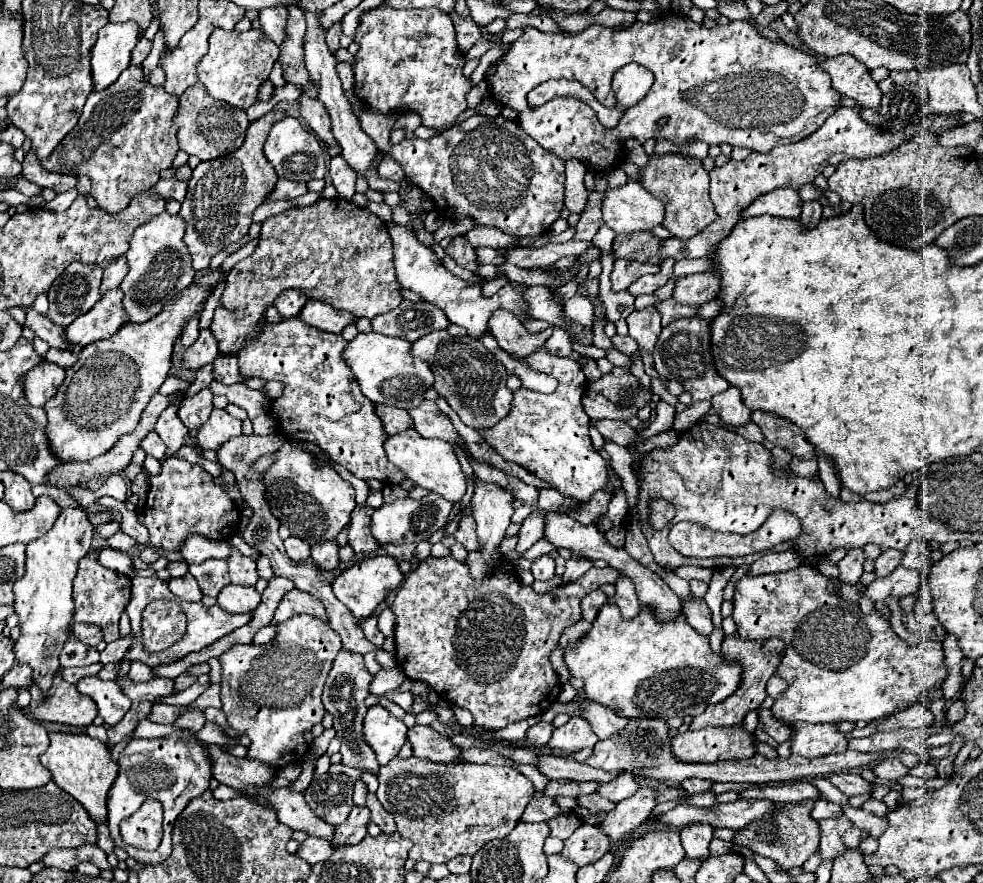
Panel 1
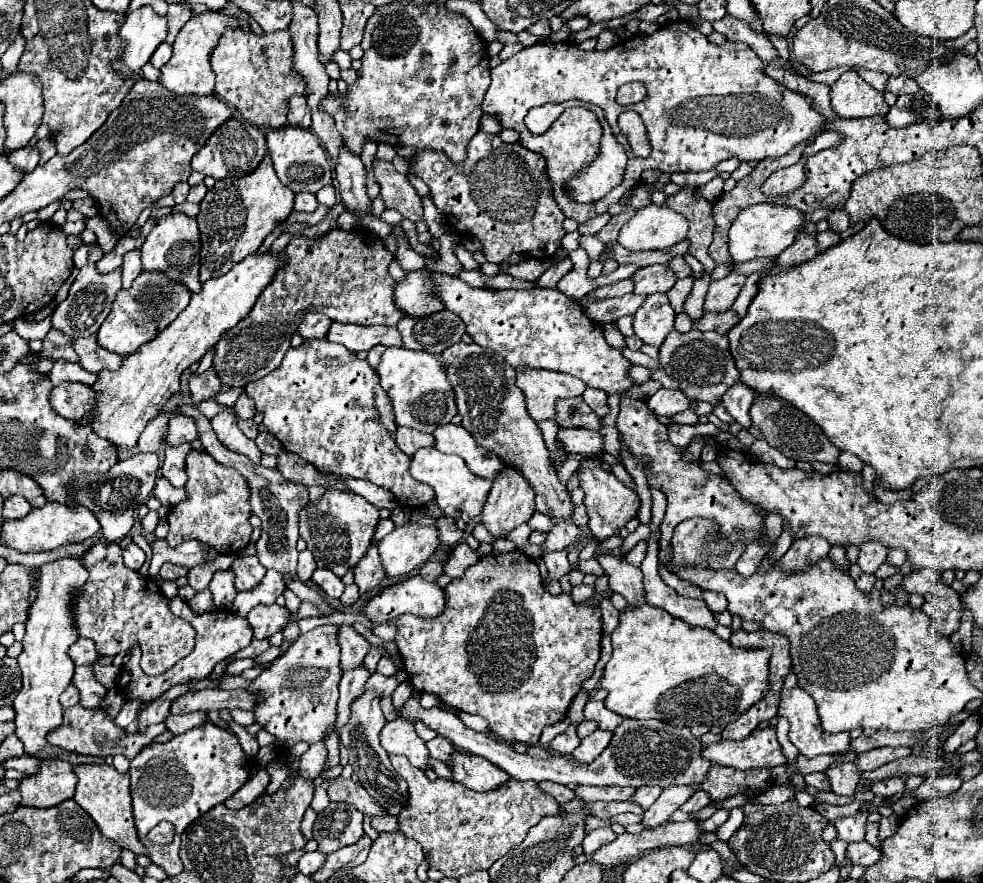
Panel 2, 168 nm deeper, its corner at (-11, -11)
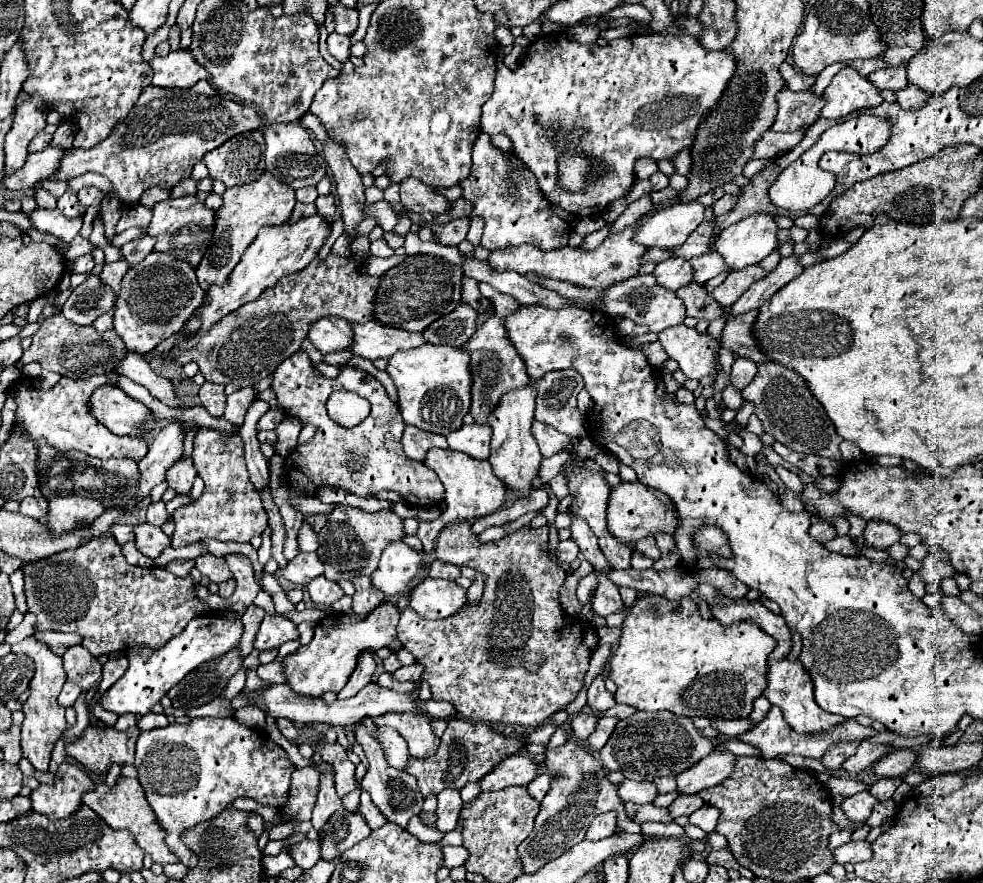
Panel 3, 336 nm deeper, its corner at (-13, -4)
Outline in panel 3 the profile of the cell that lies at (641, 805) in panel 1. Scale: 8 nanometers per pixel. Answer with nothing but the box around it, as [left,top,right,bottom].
[676,752,734,794]

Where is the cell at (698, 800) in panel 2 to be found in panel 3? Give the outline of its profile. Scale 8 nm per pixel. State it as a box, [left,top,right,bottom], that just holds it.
[670,794,704,818]

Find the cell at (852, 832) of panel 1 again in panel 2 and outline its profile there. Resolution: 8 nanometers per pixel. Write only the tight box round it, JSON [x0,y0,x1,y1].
[846,841,882,865]

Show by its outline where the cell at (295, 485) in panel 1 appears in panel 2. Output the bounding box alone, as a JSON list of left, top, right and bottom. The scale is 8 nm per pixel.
[300,489,378,577]

